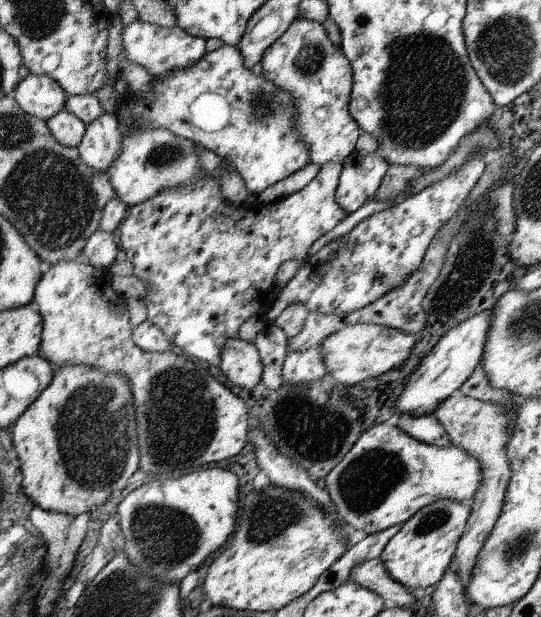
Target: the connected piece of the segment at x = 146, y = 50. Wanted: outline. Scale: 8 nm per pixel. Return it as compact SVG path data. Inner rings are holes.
M142 19L125 27L126 59L144 66L154 76L165 76L190 67L208 52L203 37L193 36L178 24L164 27Z

